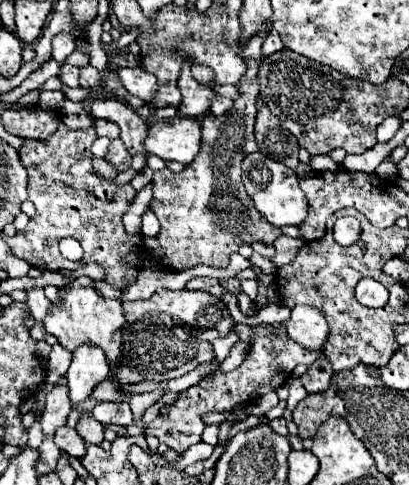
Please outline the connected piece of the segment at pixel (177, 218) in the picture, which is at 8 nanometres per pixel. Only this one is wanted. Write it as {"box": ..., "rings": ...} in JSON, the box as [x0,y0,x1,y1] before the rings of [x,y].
{"box":[151,57,281,271],"rings":[[[263,57],[261,59],[245,59],[247,73],[237,83],[239,99],[233,101],[233,107],[225,115],[215,117],[211,113],[205,113],[201,117],[203,141],[201,141],[201,151],[195,157],[195,161],[189,163],[181,173],[173,173],[169,169],[155,171],[151,209],[159,217],[159,223],[161,223],[161,231],[157,235],[157,241],[161,243],[163,251],[165,251],[163,263],[173,271],[185,271],[195,265],[209,265],[209,267],[225,269],[229,265],[229,255],[233,251],[237,251],[241,247],[241,243],[263,241],[263,243],[271,245],[281,235],[279,227],[273,227],[271,223],[265,223],[265,219],[261,219],[261,213],[253,207],[253,201],[249,199],[249,195],[245,195],[245,189],[241,183],[241,161],[245,159],[245,155],[257,151],[253,123],[255,123],[255,113],[257,113],[257,107],[255,107],[255,99],[259,95],[257,71],[259,71],[261,61],[263,61]]]}

